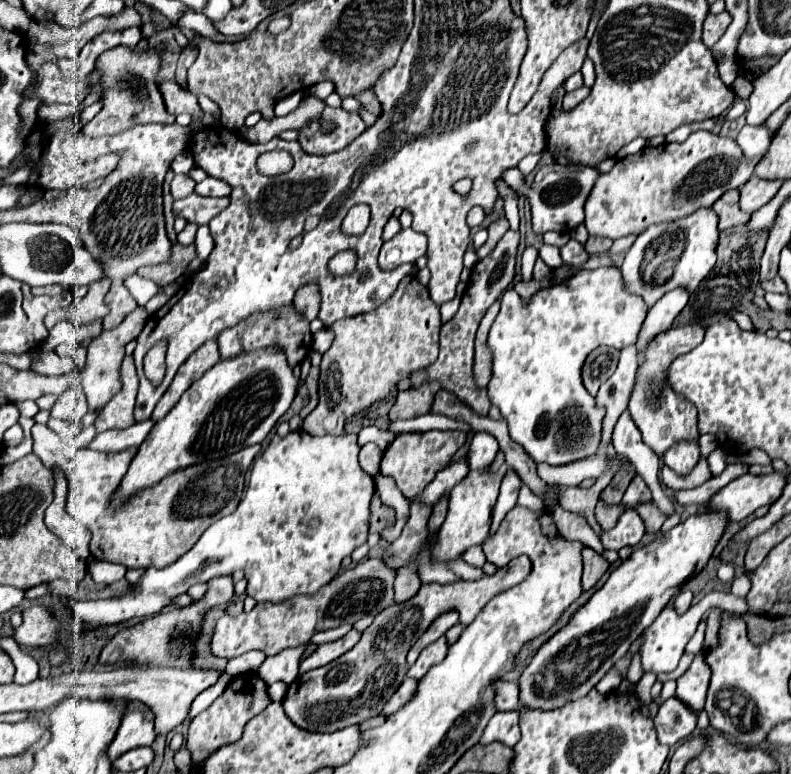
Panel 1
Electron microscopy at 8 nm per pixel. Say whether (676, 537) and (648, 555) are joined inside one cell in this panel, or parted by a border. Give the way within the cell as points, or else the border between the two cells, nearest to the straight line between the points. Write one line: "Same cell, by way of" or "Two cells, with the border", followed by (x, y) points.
Same cell, by way of (655, 570)

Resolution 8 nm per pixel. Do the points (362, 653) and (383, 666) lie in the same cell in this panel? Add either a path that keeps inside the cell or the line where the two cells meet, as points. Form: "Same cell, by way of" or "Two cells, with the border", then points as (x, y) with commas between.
Same cell, by way of (384, 665)

